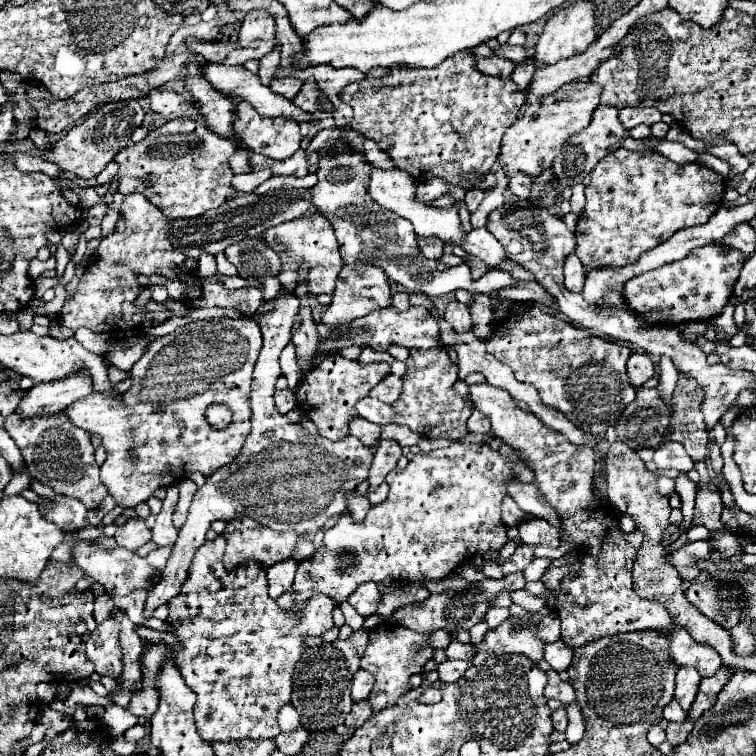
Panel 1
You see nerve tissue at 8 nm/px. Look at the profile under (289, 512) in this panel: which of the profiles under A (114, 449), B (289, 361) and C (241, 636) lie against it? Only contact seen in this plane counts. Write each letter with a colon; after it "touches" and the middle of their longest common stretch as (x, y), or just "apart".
A: touches (249, 399)
B: touches (278, 358)
C: touches (187, 573)

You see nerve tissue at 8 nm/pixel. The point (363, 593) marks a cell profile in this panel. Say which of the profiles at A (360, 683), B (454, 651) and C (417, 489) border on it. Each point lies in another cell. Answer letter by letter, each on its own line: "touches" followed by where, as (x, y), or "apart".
A: apart
B: apart
C: touches (359, 585)

